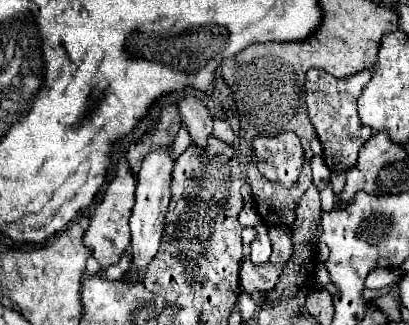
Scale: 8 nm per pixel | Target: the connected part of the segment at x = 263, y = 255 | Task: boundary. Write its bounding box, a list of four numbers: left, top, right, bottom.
[251,222,271,264]

